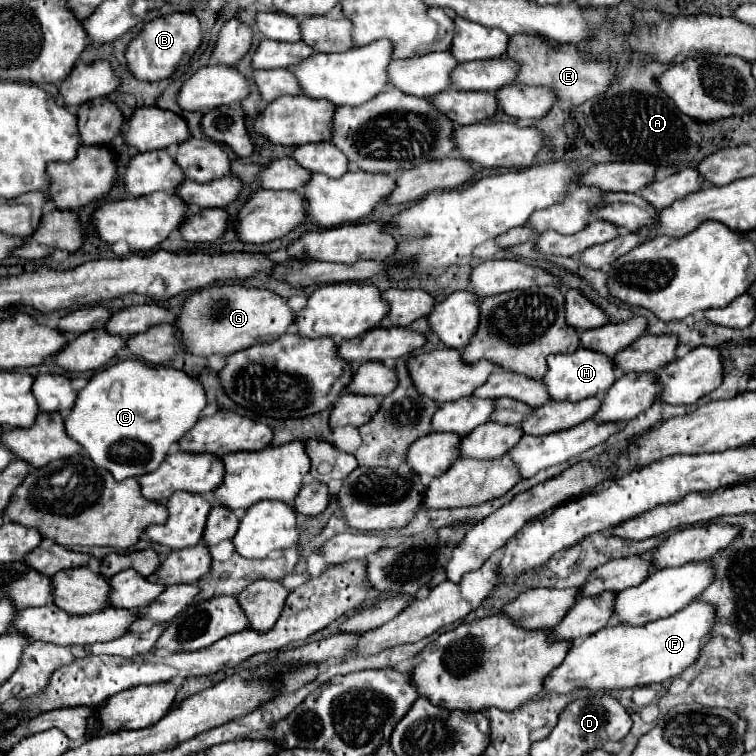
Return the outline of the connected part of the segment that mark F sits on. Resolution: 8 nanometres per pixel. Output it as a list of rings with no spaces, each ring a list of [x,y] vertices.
[[[694,601],[670,617],[646,623],[646,627],[614,627],[606,625],[594,635],[572,643],[566,659],[544,679],[544,695],[566,695],[576,689],[614,691],[662,683],[680,675],[690,667],[702,647],[702,639],[710,633],[714,607]]]

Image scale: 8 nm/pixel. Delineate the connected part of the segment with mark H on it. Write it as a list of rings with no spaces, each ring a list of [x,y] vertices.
[[[580,347],[570,355],[550,355],[544,383],[554,401],[582,401],[586,397],[602,397],[616,381],[616,363],[604,353]]]

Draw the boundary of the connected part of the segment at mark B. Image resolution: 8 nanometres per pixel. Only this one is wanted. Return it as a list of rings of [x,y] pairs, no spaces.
[[[172,13],[166,17],[156,17],[148,23],[144,23],[144,29],[130,41],[126,47],[126,61],[130,73],[140,81],[160,81],[172,75],[176,67],[180,67],[182,59],[184,63],[190,61],[194,51],[198,49],[202,41],[200,23],[190,13]]]

